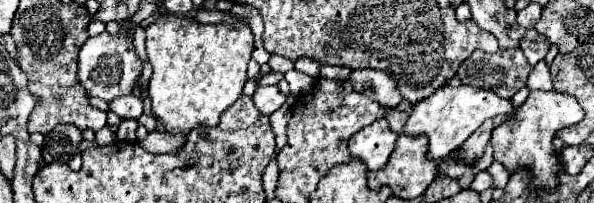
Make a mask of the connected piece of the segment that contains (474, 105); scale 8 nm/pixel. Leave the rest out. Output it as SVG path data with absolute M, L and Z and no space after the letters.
M458 86L458 88L438 88L430 98L418 102L412 108L412 114L404 126L404 134L408 136L426 136L430 142L430 160L438 162L452 152L456 152L470 134L476 132L478 126L484 124L484 120L494 116L512 116L516 112L516 106L512 100L500 98L496 92L486 88L474 88L474 86Z

